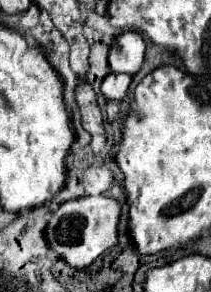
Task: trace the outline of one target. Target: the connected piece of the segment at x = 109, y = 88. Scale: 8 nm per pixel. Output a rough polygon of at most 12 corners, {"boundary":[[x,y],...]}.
{"boundary":[[109,73],[101,93],[121,103],[127,97],[131,77]]}

